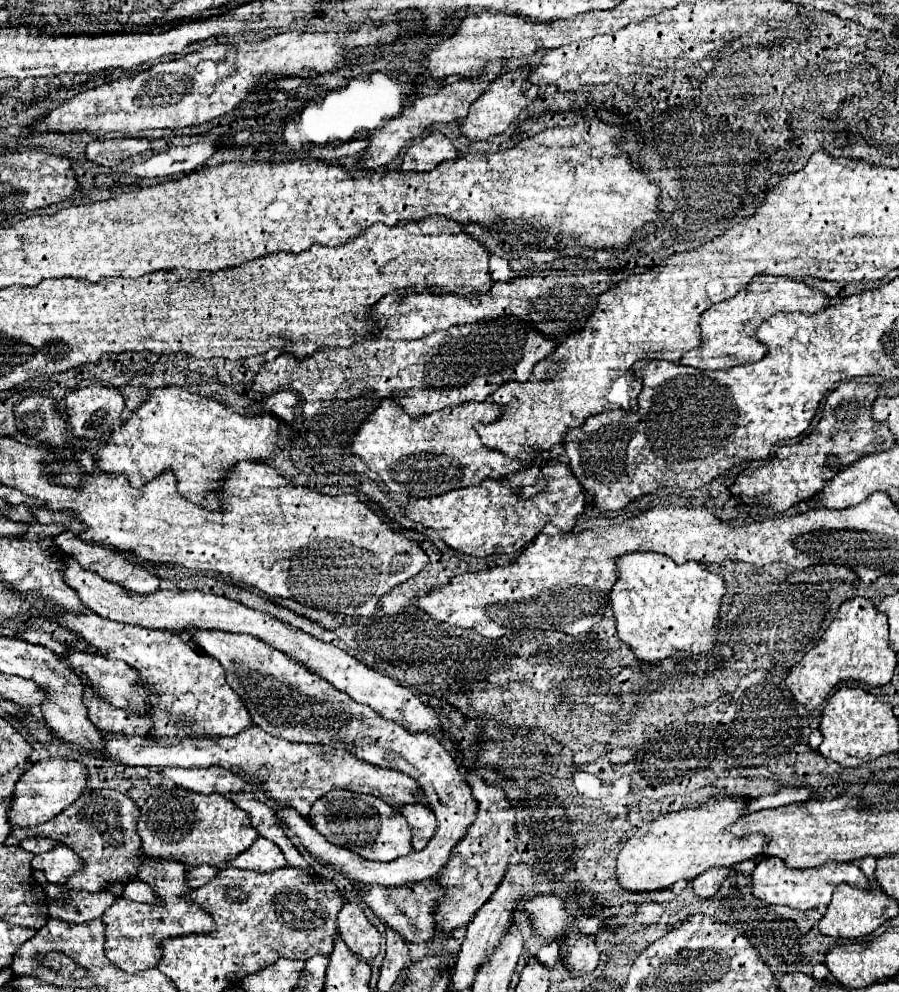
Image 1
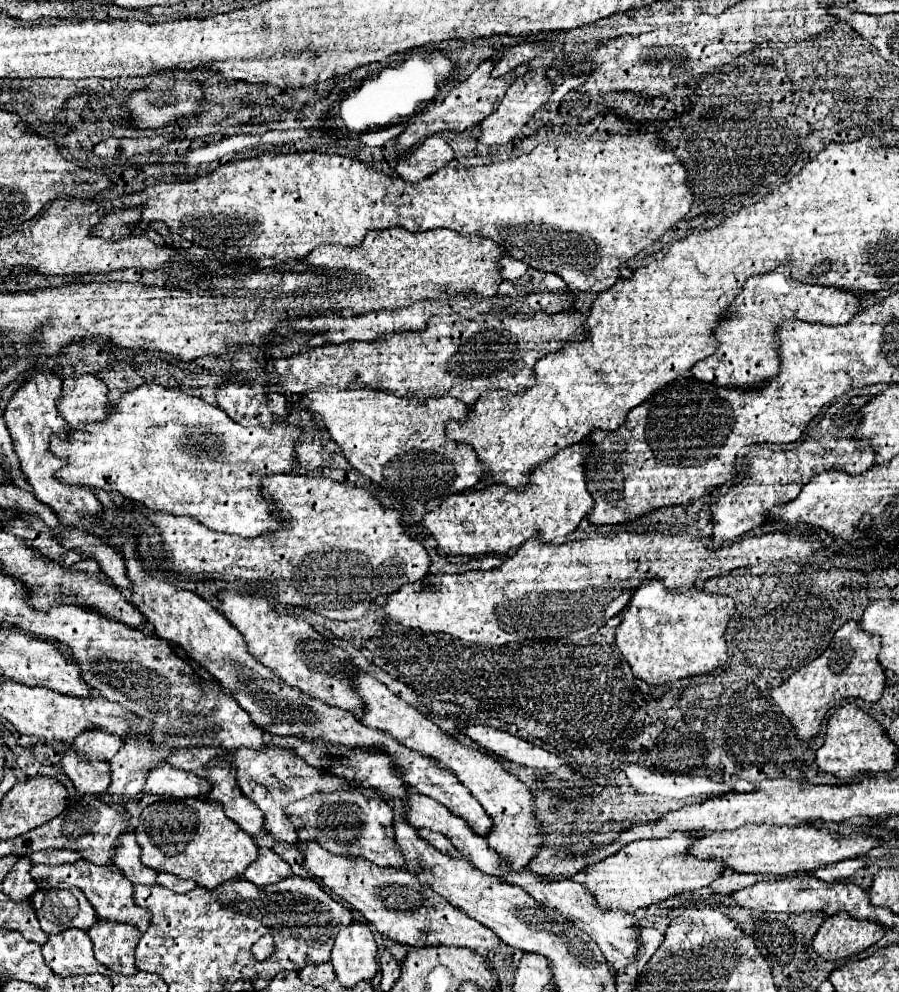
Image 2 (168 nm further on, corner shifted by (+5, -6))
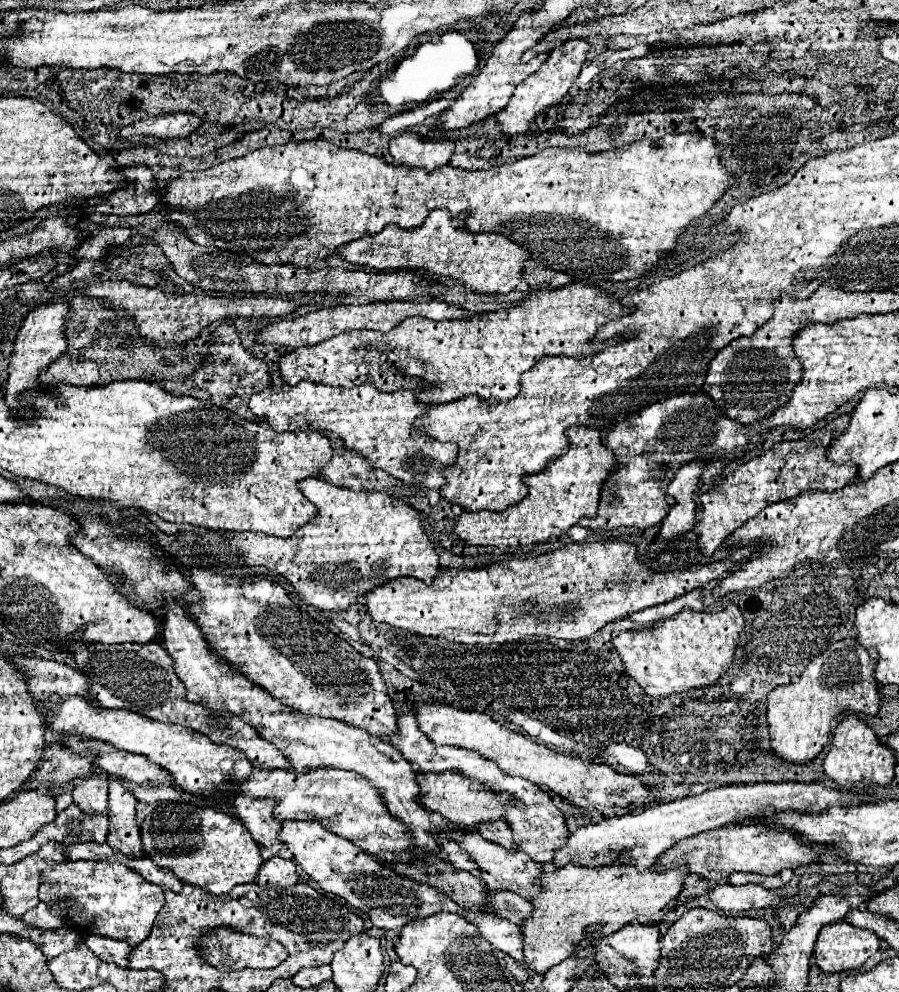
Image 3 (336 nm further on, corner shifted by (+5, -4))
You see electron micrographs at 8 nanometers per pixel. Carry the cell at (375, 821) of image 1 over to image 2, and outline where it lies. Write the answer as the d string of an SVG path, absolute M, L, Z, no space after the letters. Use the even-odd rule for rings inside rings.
M352 785L350 791L314 793L286 807L286 815L302 841L316 839L324 849L348 857L364 857L378 867L404 867L404 855L394 841L392 807L372 787Z

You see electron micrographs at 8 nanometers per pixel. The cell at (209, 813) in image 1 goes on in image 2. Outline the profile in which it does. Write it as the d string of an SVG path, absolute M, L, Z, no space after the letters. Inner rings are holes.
M158 799L146 805L138 817L136 837L142 847L142 863L154 871L192 879L206 889L216 889L224 881L238 879L258 857L252 837L230 821L222 805L202 799Z

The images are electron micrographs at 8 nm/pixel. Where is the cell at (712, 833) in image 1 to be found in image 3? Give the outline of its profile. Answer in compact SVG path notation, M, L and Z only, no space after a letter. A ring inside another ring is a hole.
M618 859L606 867L582 867L566 865L554 873L540 875L544 885L542 895L532 899L534 915L526 927L524 935L524 957L526 967L532 975L544 975L556 963L562 963L574 953L574 943L580 943L586 933L586 925L602 925L602 933L614 933L620 927L636 921L638 917L650 917L664 909L684 887L684 879L690 875L686 867L656 871L648 867L638 871L630 861Z

